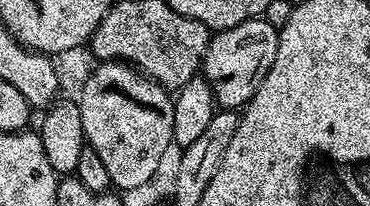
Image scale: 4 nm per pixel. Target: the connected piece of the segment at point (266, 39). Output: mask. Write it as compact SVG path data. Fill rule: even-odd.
M267 18L246 20L212 35L203 55L201 75L220 109L242 109L251 101L253 94L257 94L257 86L261 86L269 66L273 66L273 58L277 58L278 41L279 28L271 25Z

